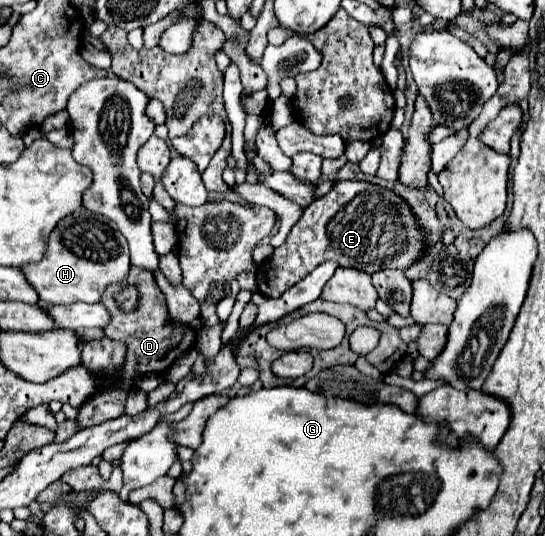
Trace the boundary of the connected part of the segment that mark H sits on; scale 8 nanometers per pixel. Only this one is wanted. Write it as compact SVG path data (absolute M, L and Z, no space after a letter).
M85 208L65 216L49 234L43 260L19 266L27 282L37 290L41 304L99 302L107 284L123 282L129 272L129 248L117 224Z

